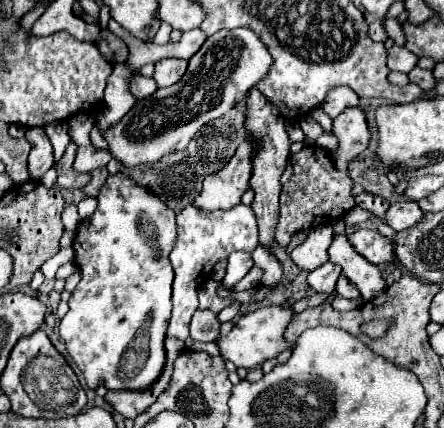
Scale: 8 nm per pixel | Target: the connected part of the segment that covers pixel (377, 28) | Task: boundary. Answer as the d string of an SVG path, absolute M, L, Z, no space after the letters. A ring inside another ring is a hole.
M380 18L380 20L376 20L376 22L372 22L370 24L370 38L374 40L374 42L384 42L388 36L386 36L386 30L384 30L384 22L386 22L386 18Z

